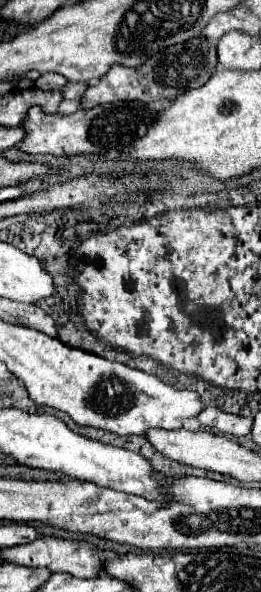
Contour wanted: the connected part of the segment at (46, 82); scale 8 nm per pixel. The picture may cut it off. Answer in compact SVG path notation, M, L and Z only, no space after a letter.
M53 72L43 74L43 76L35 82L35 86L41 88L41 90L63 90L65 84L67 84L67 78L61 76L61 74L53 74Z

